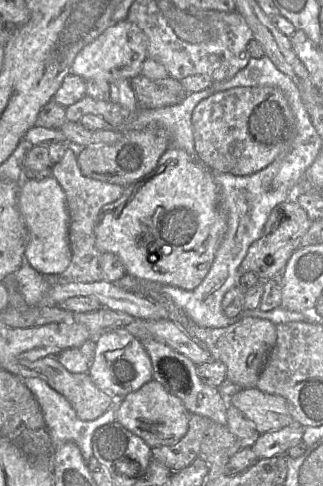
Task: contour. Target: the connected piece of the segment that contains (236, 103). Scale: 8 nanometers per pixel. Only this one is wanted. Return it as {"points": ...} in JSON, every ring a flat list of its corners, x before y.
{"points":[[275,86,236,87,203,99,192,113,195,150,203,165,213,172,246,176,261,171,282,152,289,151,296,137,296,119,282,90]]}

